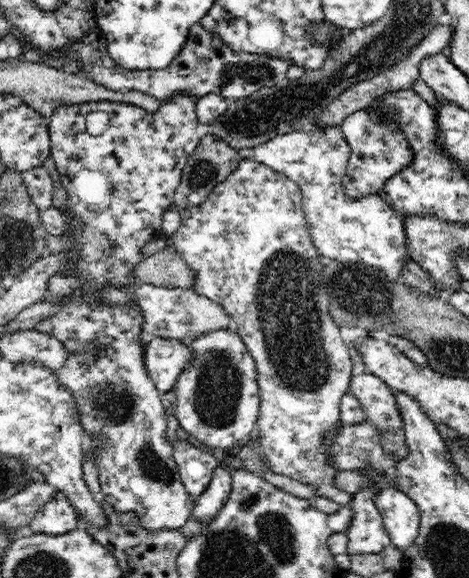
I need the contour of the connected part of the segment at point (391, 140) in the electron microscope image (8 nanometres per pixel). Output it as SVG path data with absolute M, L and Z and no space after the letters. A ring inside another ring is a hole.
M372 105L368 108L368 111L362 110L348 115L340 126L346 143L350 144L352 150L346 175L342 180L343 191L354 199L378 194L390 179L400 174L413 161L414 157L410 142L398 127L398 123L394 123L390 115L374 112Z

